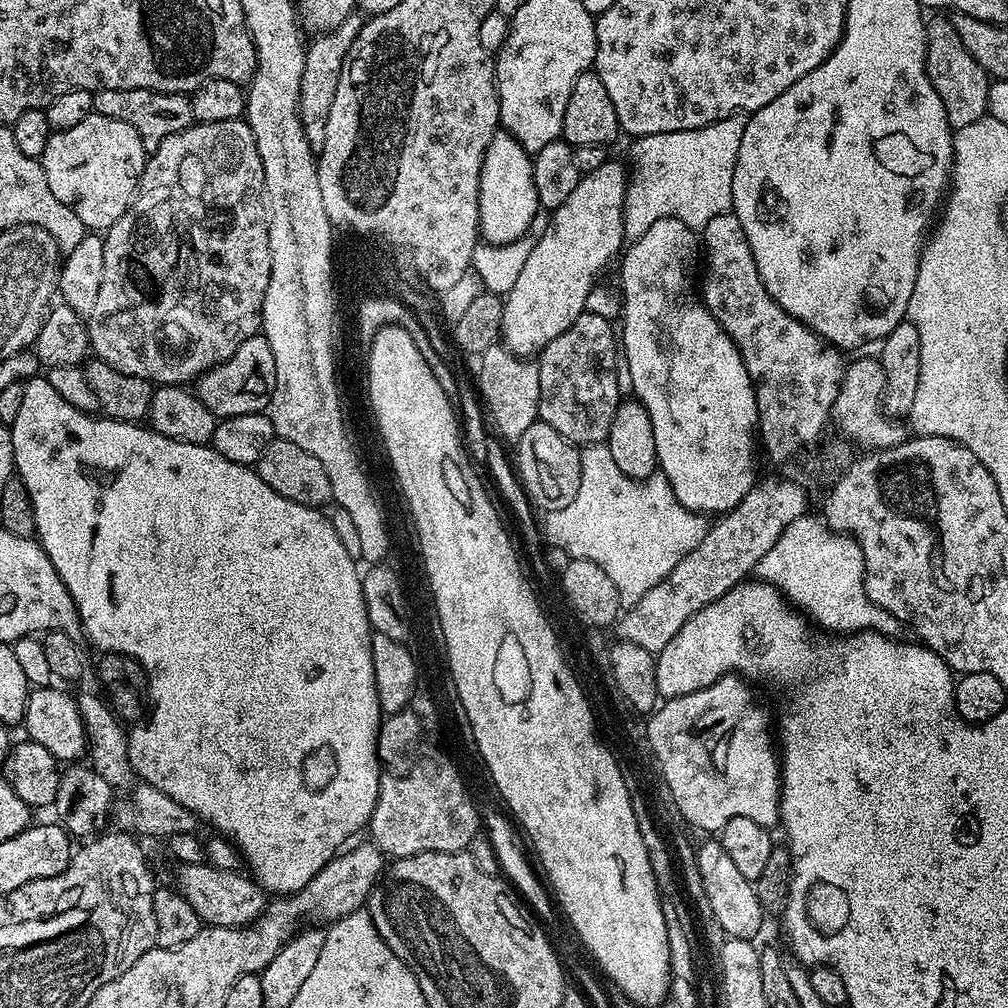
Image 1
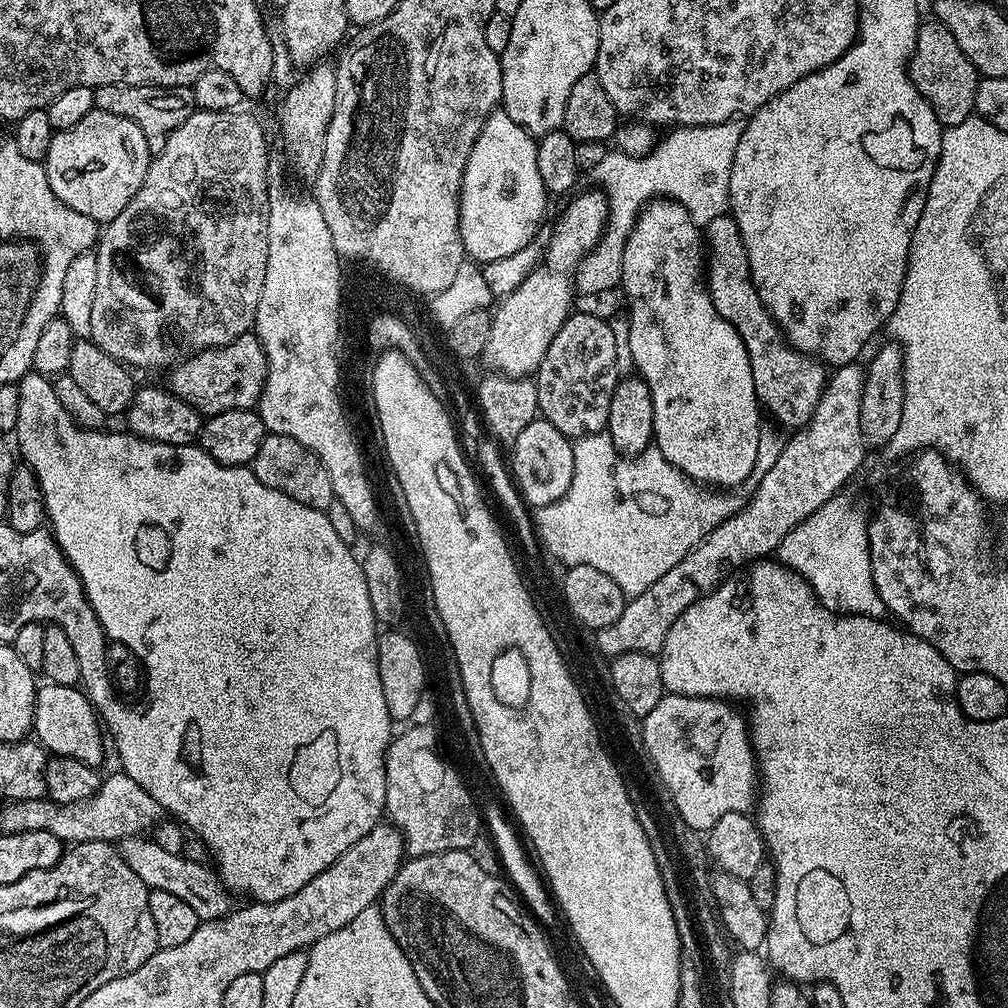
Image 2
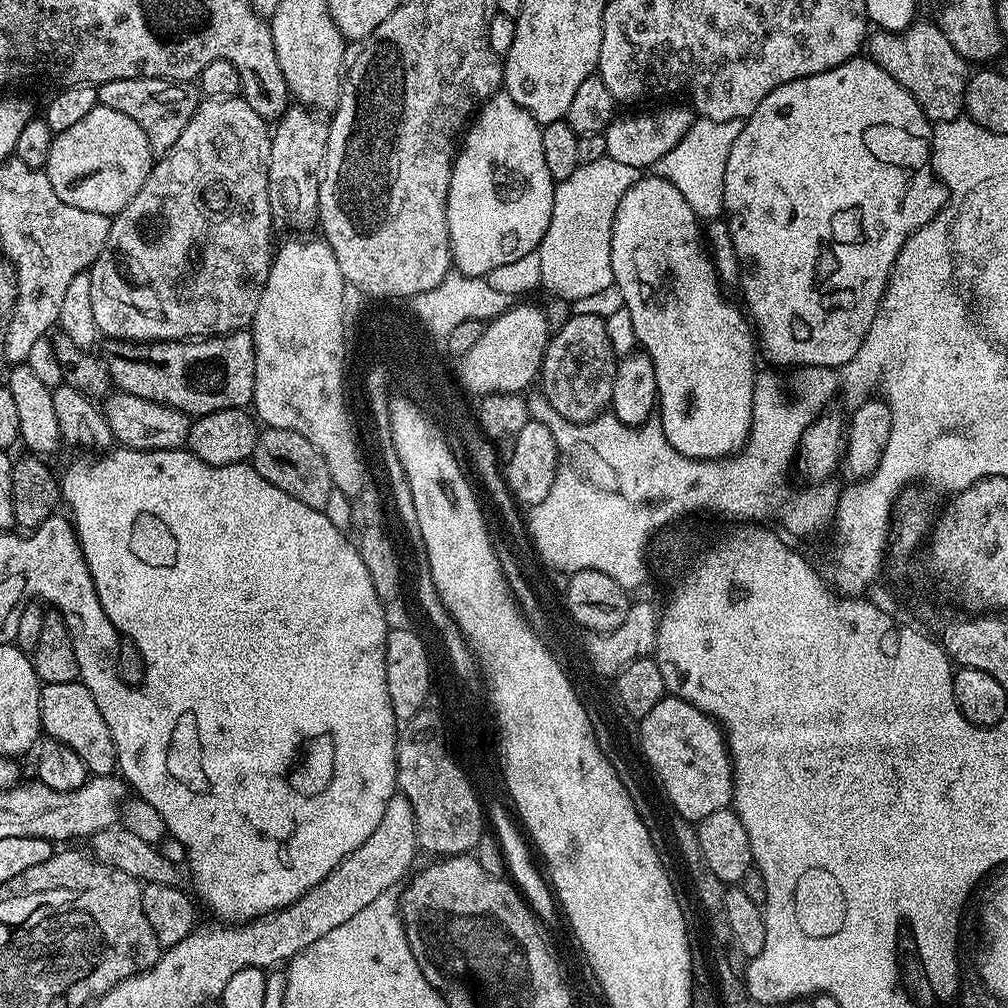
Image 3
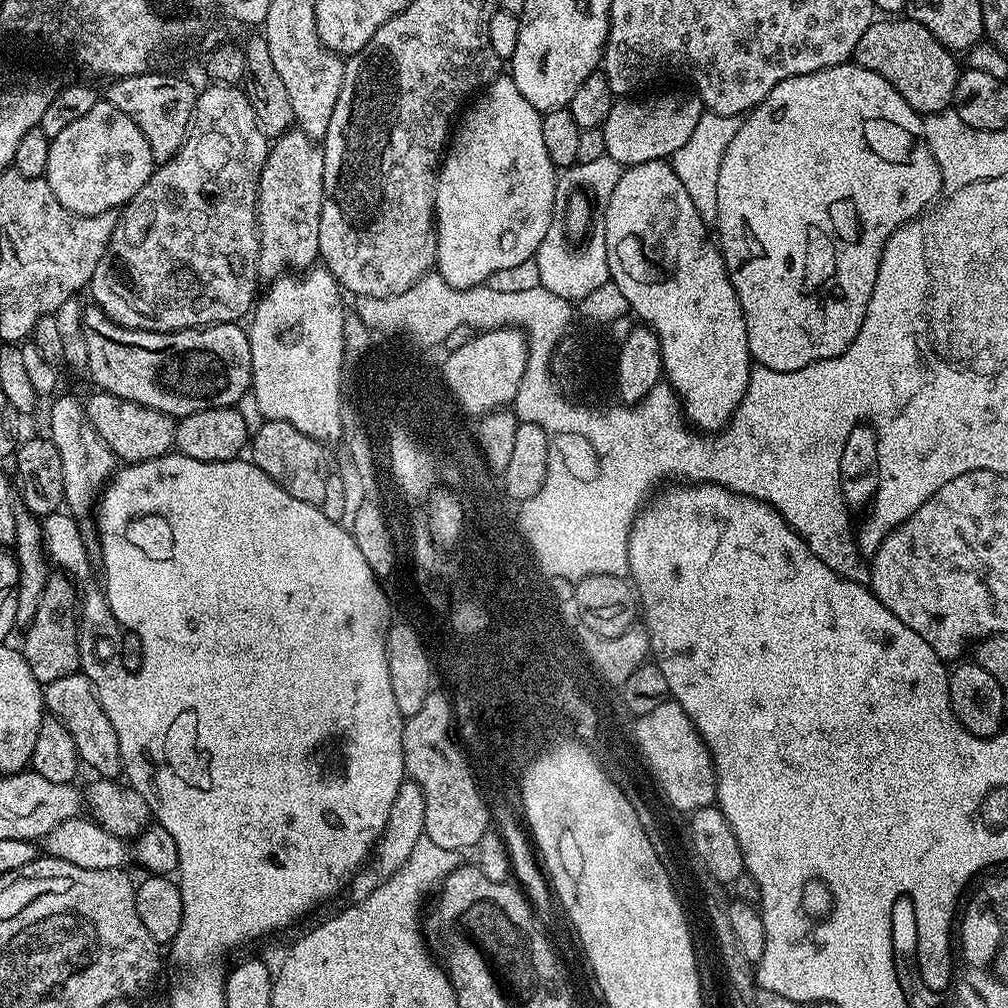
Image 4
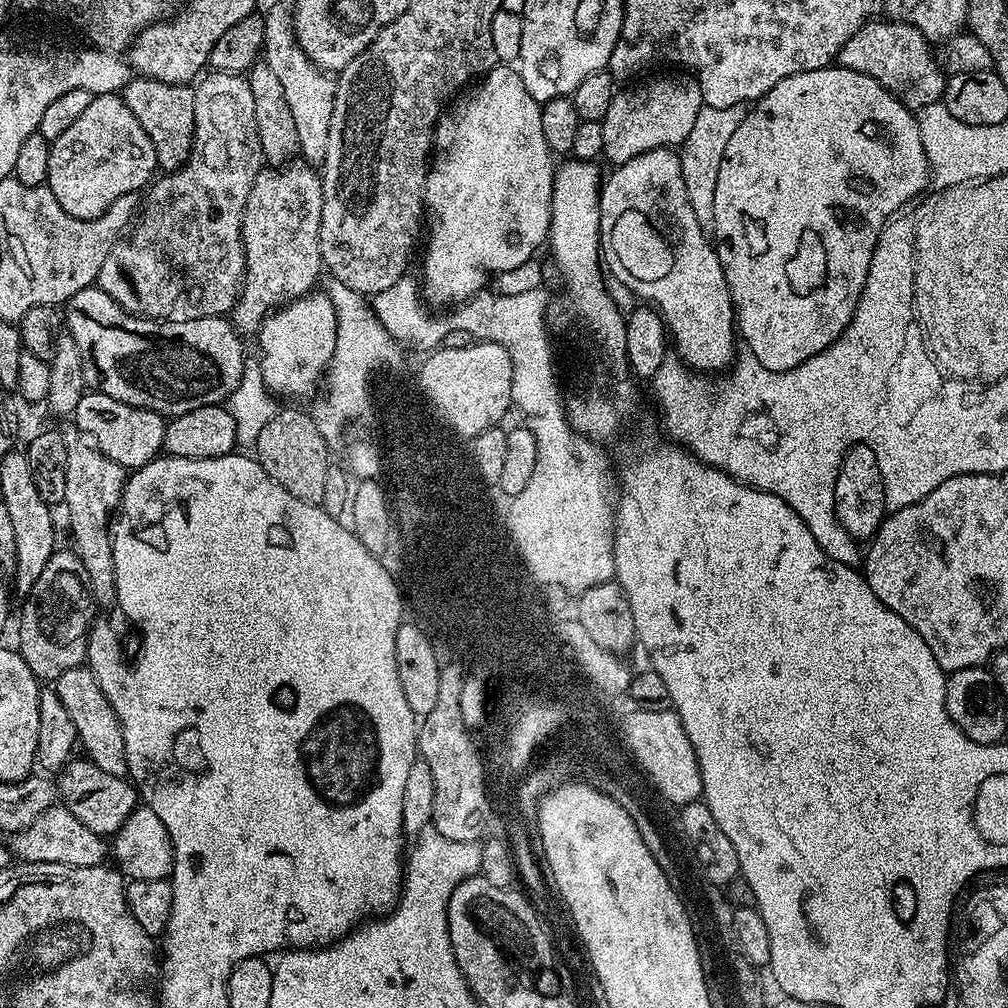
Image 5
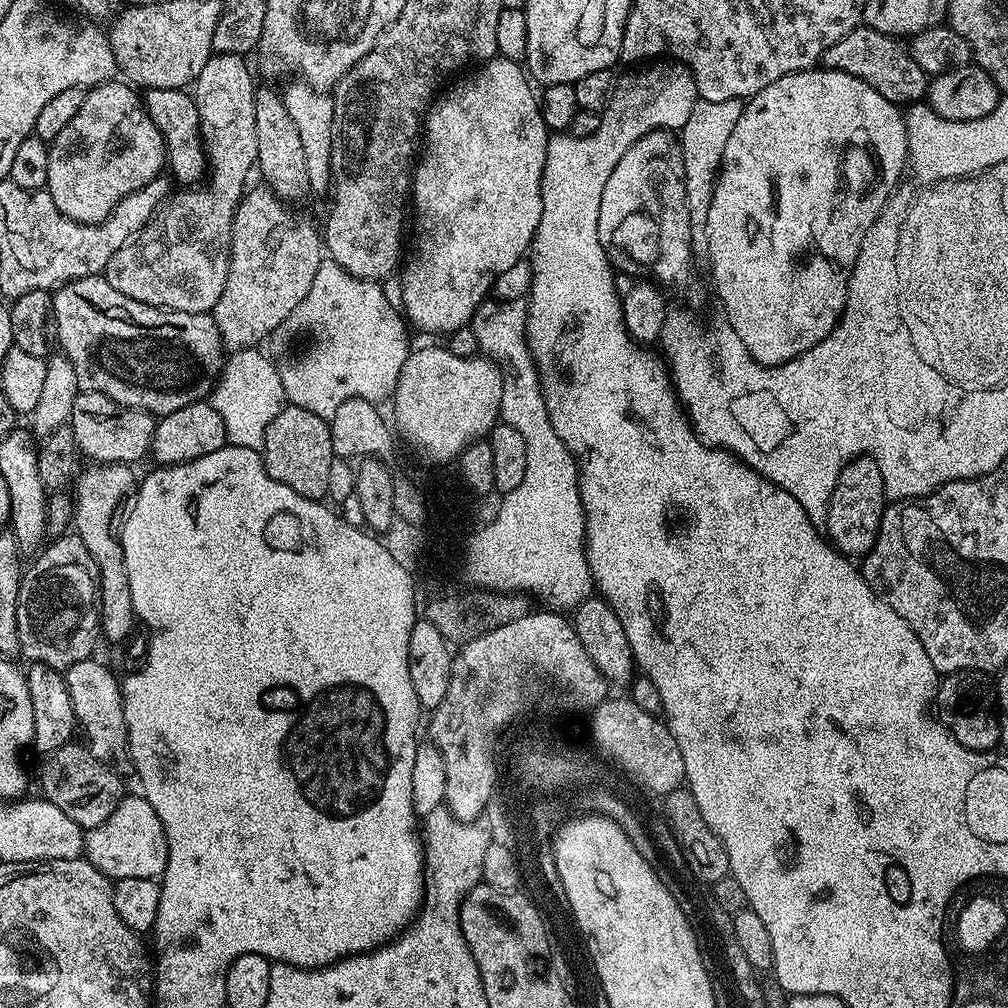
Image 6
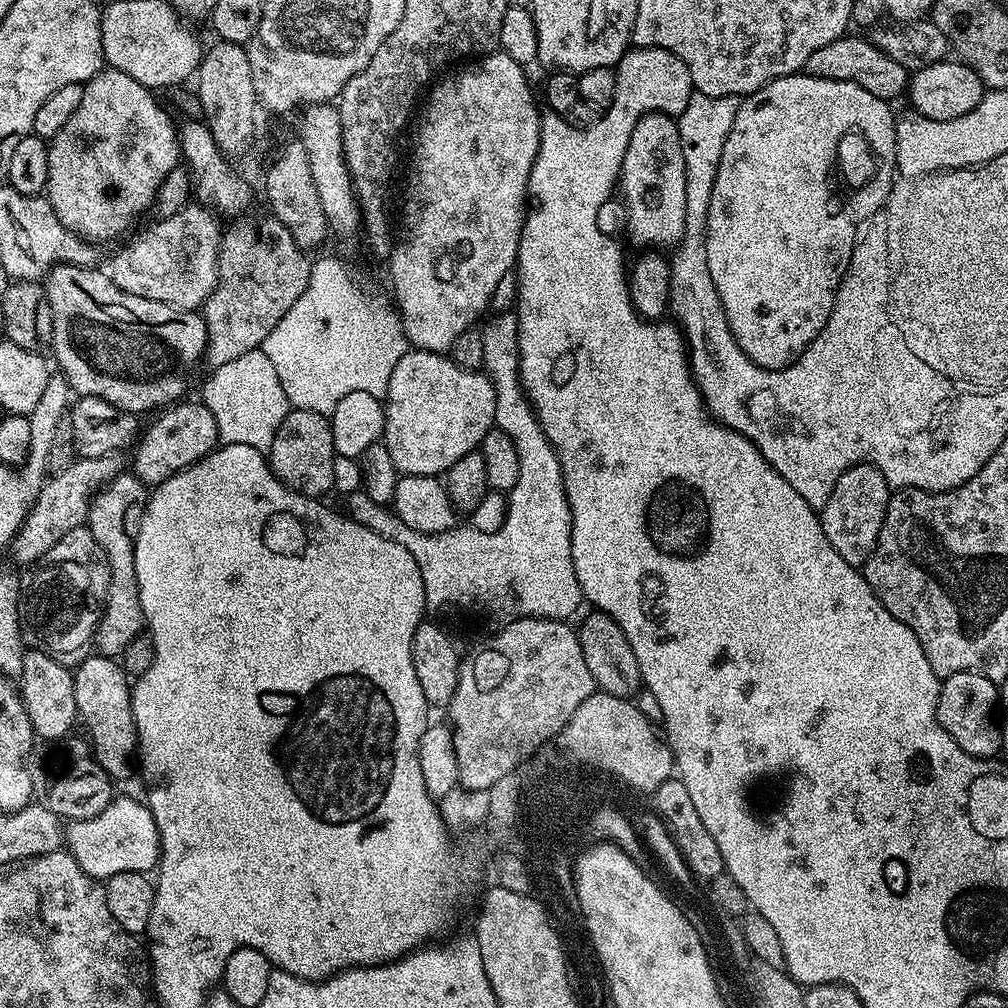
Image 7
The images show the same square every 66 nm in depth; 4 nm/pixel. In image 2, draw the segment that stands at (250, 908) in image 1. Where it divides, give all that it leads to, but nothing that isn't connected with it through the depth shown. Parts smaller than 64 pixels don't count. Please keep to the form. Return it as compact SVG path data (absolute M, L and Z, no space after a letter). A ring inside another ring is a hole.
M147 835L127 836L118 844L122 858L138 878L147 888L167 890L169 894L175 894L177 898L182 898L182 902L187 902L198 914L201 921L220 920L223 916L233 911L234 903L230 897L229 889L225 888L220 881L219 875L211 867L199 864L196 860L187 860L187 855L170 854L170 850L162 850L162 846L156 844L155 839Z

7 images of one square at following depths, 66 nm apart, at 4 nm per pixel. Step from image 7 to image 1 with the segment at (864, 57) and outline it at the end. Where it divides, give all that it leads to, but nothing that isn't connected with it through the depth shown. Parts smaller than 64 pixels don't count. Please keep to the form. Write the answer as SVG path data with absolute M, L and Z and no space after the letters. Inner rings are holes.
M936 14L927 21L926 27L926 62L924 68L928 71L930 82L934 90L942 98L946 106L946 118L953 130L962 126L970 126L972 122L978 122L988 110L988 86L990 77L978 62L962 46L962 38L958 38L958 30L951 19L947 20L947 15Z

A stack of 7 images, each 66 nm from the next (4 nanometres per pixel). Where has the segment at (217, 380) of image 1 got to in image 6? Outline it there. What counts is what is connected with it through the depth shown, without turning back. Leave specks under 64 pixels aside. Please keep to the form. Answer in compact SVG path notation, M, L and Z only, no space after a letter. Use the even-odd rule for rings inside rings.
M103 275L71 280L55 289L52 318L56 325L59 351L74 362L80 391L106 394L127 408L141 408L159 418L182 410L196 400L208 400L226 361L226 349L216 319L207 312L167 312L146 306L114 290Z

